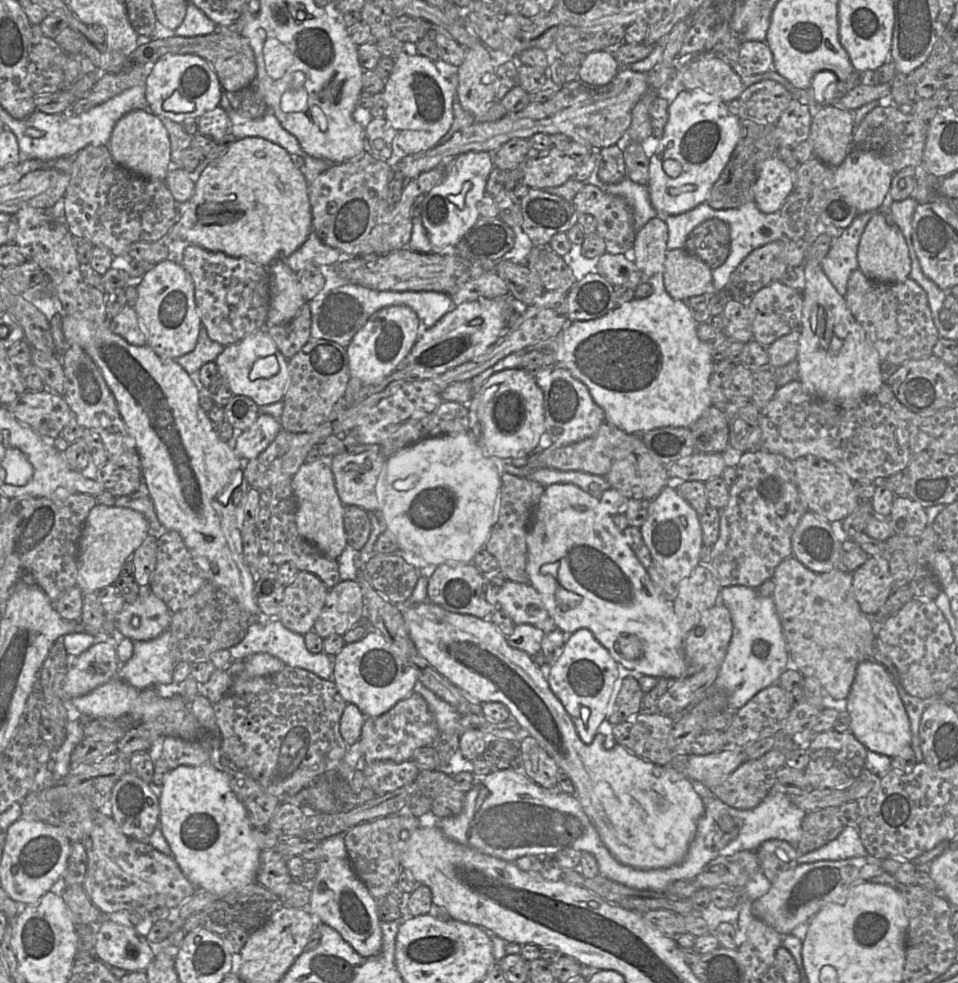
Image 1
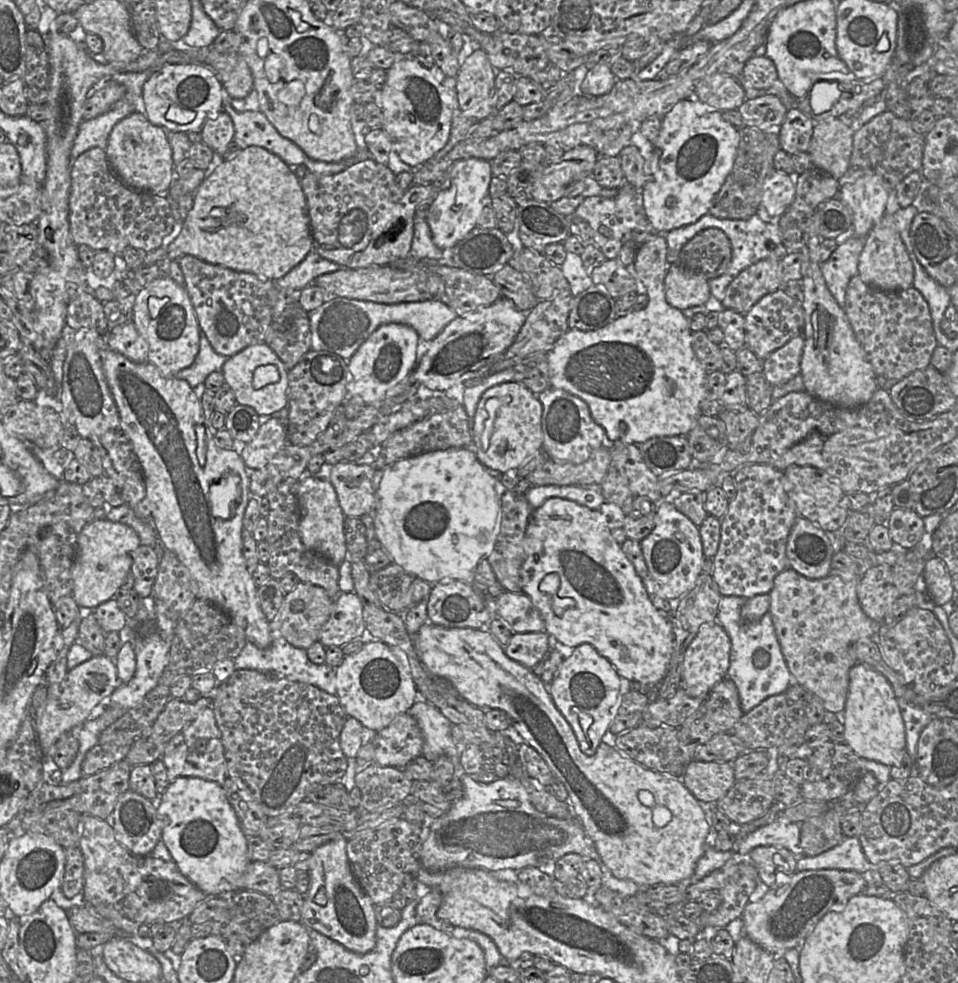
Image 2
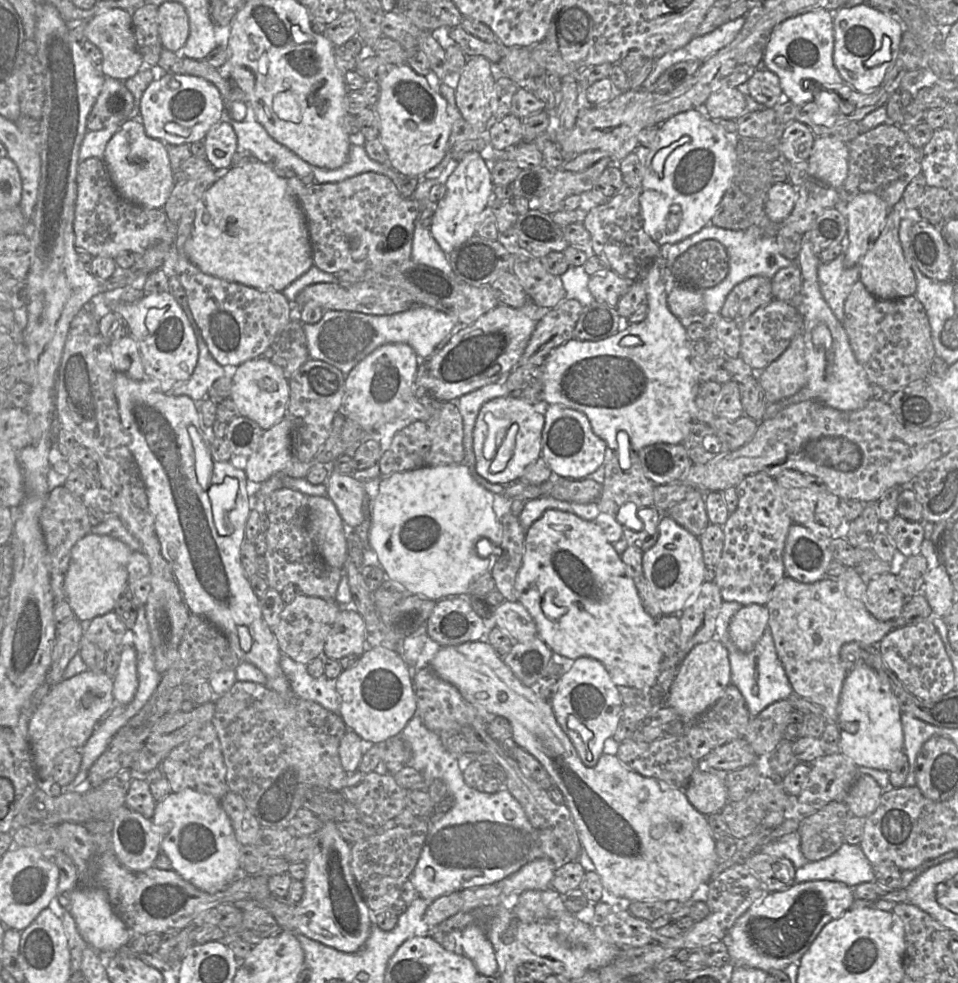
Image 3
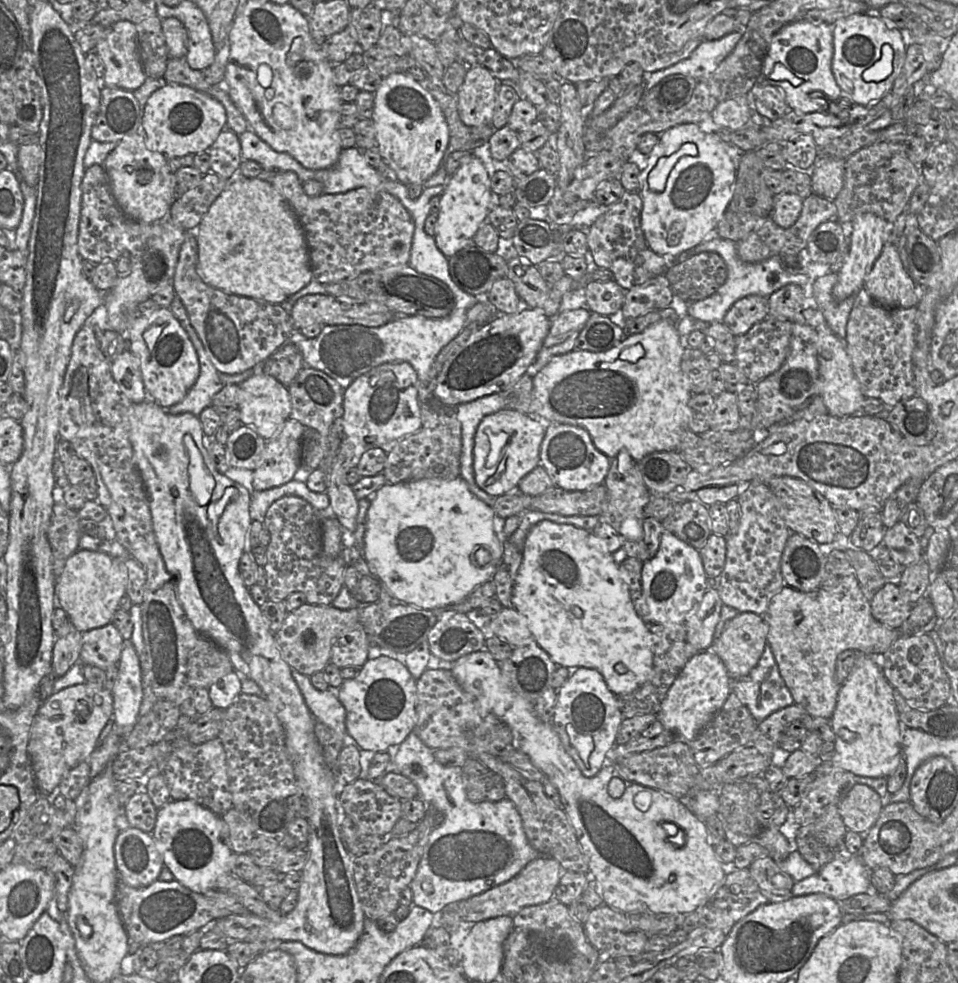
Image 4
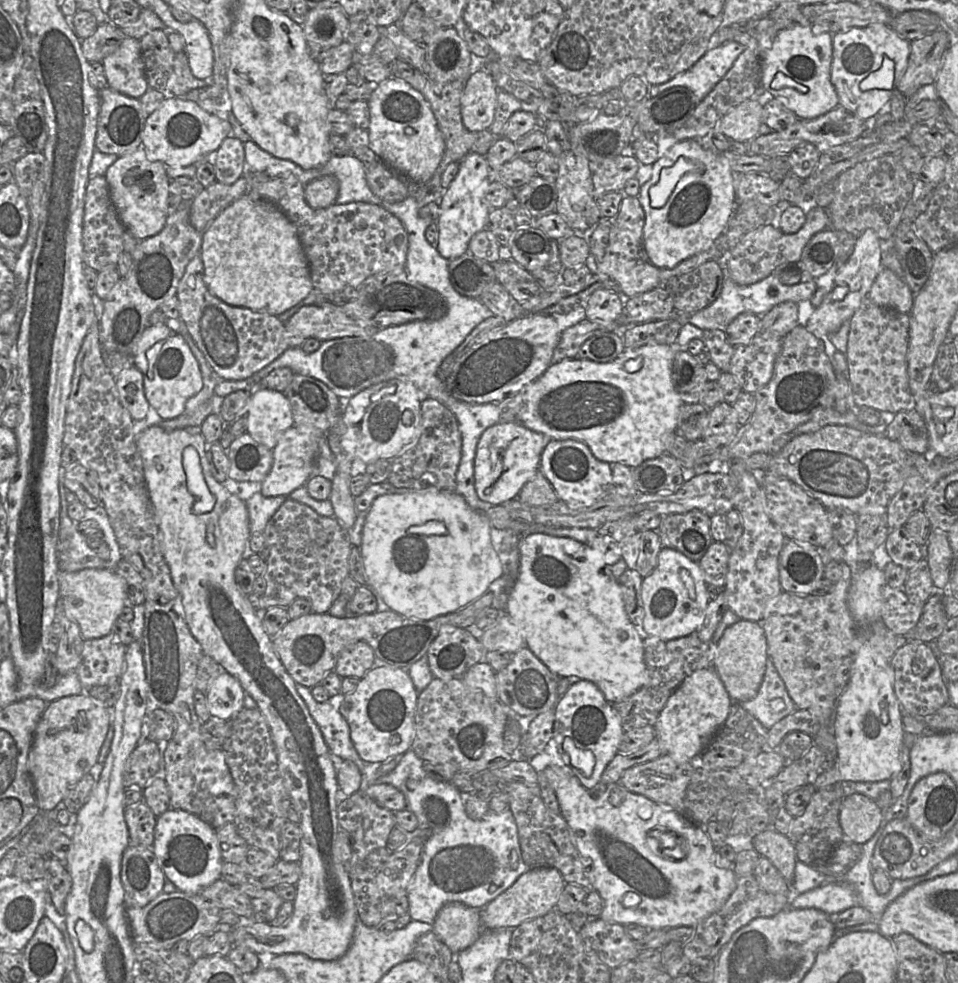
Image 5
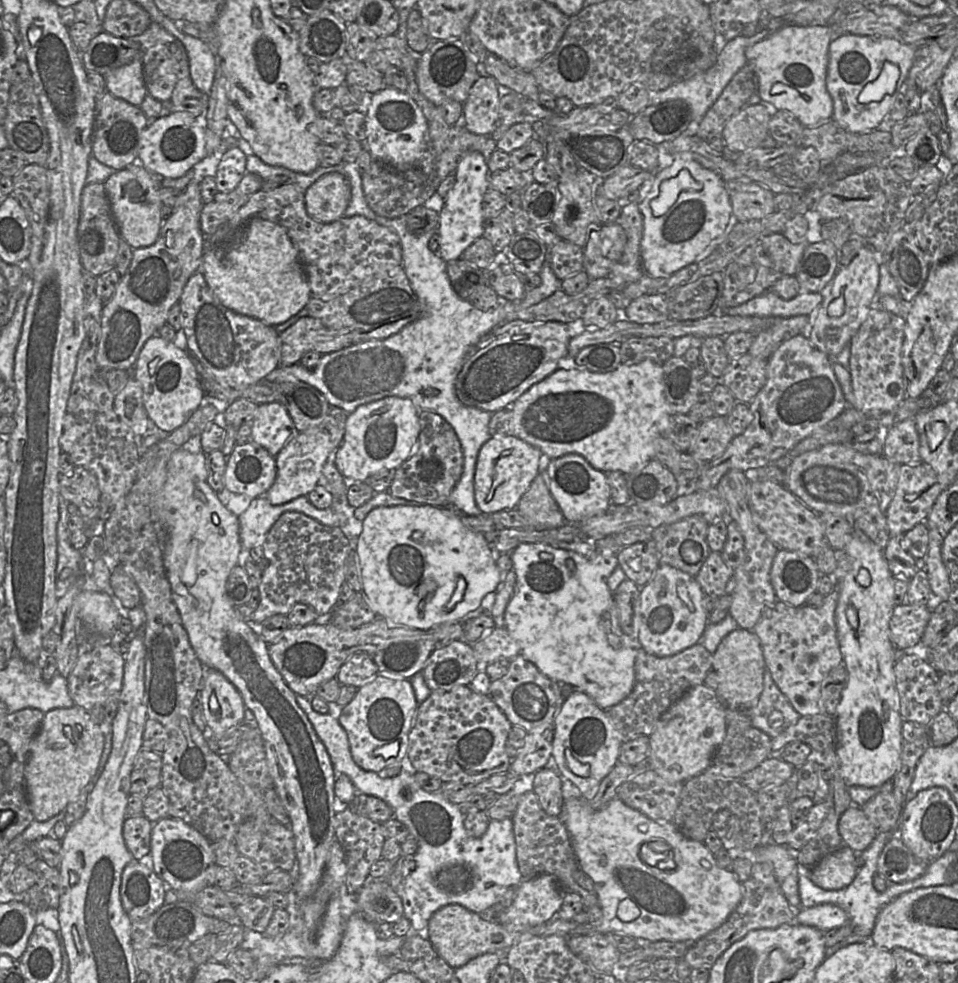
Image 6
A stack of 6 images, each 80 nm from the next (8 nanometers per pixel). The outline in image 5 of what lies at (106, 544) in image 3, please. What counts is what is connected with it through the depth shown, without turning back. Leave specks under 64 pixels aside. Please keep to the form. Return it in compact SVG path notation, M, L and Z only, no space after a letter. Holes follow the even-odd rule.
M90 568L59 574L59 603L66 615L79 625L83 640L101 638L112 632L125 605L125 591L125 580L112 569Z

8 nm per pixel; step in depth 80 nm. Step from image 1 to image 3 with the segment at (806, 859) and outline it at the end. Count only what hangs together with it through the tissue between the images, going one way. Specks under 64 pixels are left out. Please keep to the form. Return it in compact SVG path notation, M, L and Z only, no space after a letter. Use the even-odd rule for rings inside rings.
M846 842L831 856L819 861L808 861L796 869L795 882L830 880L855 887L874 881L873 866L865 857L860 845Z

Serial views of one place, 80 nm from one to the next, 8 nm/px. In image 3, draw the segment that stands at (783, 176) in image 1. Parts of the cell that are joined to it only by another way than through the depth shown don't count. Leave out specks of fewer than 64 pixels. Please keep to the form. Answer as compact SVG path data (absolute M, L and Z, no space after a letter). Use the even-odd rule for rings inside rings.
M789 181L770 186L765 211L774 223L783 223L792 213L797 201L797 188Z

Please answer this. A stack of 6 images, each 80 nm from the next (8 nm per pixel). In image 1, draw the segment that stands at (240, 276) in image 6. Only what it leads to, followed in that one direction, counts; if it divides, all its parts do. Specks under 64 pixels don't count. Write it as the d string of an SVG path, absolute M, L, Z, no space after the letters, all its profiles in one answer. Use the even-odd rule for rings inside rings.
M260 137L235 140L225 154L211 161L202 171L187 210L164 237L168 246L172 241L185 241L211 252L246 258L268 268L277 260L286 260L300 248L312 232L312 212L308 184L295 166L291 155L282 147Z

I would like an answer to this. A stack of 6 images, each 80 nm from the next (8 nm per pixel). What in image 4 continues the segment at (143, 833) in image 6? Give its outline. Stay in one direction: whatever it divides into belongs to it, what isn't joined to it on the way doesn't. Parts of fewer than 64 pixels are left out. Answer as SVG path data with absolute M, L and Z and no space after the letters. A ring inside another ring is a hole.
M140 785L137 791L124 807L126 821L129 826L152 834L157 816L157 808L152 803L145 790L145 785Z

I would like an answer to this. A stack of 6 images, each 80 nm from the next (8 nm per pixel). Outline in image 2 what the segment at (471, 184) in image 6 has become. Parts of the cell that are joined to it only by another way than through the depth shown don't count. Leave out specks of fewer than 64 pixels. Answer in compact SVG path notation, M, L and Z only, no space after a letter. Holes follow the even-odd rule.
M474 157L461 159L449 169L449 177L450 187L436 193L426 216L433 242L443 251L450 251L477 226L478 218L490 195L491 163Z

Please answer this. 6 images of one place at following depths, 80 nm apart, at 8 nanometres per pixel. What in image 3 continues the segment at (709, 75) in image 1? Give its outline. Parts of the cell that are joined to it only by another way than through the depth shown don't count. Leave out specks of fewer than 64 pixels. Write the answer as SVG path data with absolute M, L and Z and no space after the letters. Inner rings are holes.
M720 87L711 92L705 107L712 120L738 121L746 112L746 96L738 87Z

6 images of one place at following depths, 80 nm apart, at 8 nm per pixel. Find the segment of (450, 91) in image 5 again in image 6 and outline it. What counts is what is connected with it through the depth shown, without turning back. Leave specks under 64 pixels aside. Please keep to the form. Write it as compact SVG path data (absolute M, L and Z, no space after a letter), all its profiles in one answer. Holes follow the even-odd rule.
M408 57L408 60L406 60L406 67L404 71L404 75L407 79L407 89L406 93L417 103L417 105L422 110L427 124L428 124L428 145L430 146L430 149L434 153L434 170L428 175L428 179L426 181L426 185L423 188L423 191L421 193L421 198L426 201L429 199L433 194L435 194L441 184L441 182L451 173L455 173L455 181L456 181L456 168L458 165L458 162L461 158L461 156L468 152L468 151L478 151L480 152L486 162L489 160L492 153L497 149L497 142L490 136L490 135L478 135L471 133L467 130L465 126L465 117L463 114L463 104L457 101L449 101L441 106L436 106L430 101L428 101L419 91L418 85L416 83L416 75L415 75L415 65L414 65L414 59ZM446 115L458 115L460 118L457 120L457 122L450 126L446 123L445 116Z

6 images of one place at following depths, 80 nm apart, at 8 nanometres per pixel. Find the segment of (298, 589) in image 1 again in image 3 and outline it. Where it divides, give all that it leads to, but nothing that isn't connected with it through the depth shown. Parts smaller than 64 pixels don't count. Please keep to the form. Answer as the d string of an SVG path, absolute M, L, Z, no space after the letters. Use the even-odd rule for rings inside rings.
M300 593L291 603L285 604L278 624L273 628L280 651L305 665L316 657L324 656L325 642L341 609L333 600Z

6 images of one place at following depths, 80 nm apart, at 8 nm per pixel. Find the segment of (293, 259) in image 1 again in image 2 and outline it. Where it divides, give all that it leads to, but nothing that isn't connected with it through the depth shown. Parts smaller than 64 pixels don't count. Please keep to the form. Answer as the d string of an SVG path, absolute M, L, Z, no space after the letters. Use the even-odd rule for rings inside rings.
M313 248L305 259L293 268L285 277L278 282L279 286L291 294L293 300L299 302L299 293L307 283L326 273L336 271L341 266L322 258Z

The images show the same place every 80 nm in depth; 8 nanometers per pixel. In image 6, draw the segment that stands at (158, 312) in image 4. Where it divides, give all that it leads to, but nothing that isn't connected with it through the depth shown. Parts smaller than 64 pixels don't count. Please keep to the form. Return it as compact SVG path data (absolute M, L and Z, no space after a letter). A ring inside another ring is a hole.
M159 333L144 344L133 368L133 376L142 387L143 403L150 420L167 433L184 425L204 397L196 369L187 354L174 342L164 340Z

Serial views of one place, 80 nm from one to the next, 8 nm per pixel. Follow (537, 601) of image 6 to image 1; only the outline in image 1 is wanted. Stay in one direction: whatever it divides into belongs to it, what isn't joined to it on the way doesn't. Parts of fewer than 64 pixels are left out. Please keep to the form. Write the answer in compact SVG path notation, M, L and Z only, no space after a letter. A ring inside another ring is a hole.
M555 483L544 488L536 509L534 510L526 537L527 543L527 564L526 571L529 583L539 592L542 597L544 606L548 611L549 617L555 626L570 635L575 631L586 628L589 629L595 638L609 651L611 656L619 663L619 665L634 670L638 673L653 676L658 679L671 678L680 679L687 675L689 665L684 654L684 636L682 635L678 618L674 611L674 602L664 599L656 590L646 569L639 562L632 549L626 543L623 532L620 531L613 518L604 510L600 499L583 491L574 484ZM628 634L638 636L643 644L642 655L639 658L629 658L620 651L620 638Z

